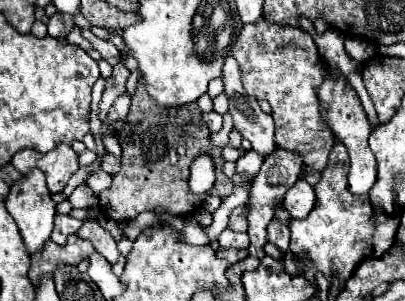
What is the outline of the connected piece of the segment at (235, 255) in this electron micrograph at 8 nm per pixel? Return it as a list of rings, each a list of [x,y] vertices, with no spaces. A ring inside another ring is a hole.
[[[219,250],[217,252],[217,258],[223,258],[223,260],[227,260],[229,264],[235,264],[235,262],[239,262],[239,260],[243,260],[247,256],[247,250]]]

